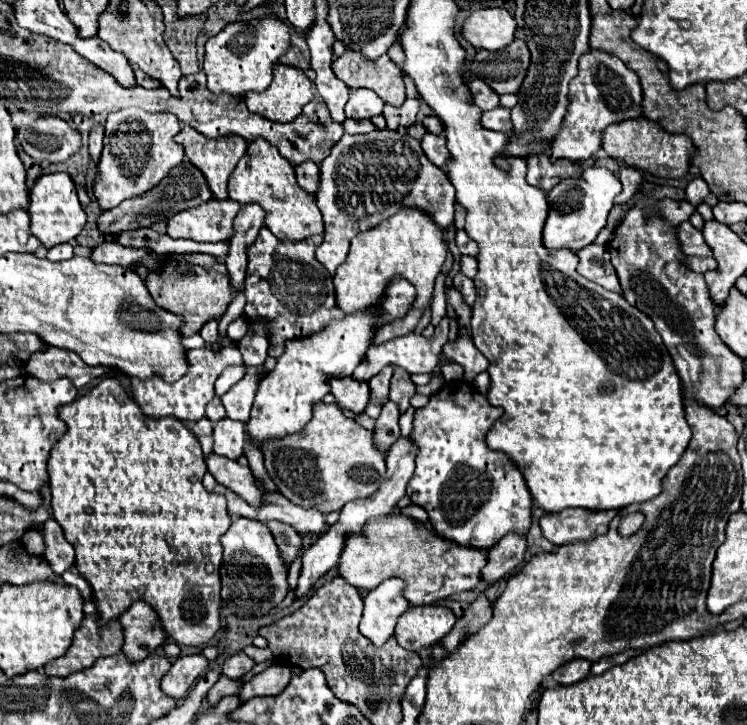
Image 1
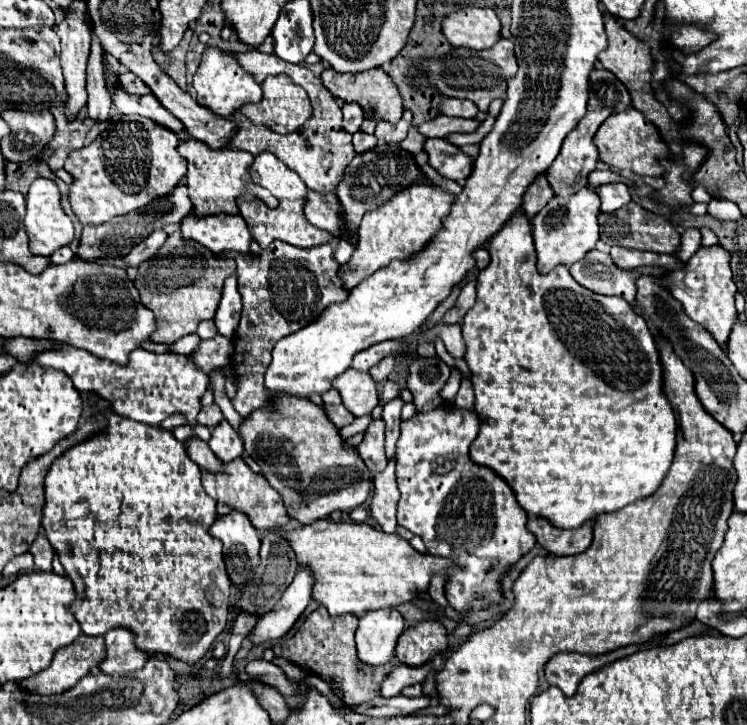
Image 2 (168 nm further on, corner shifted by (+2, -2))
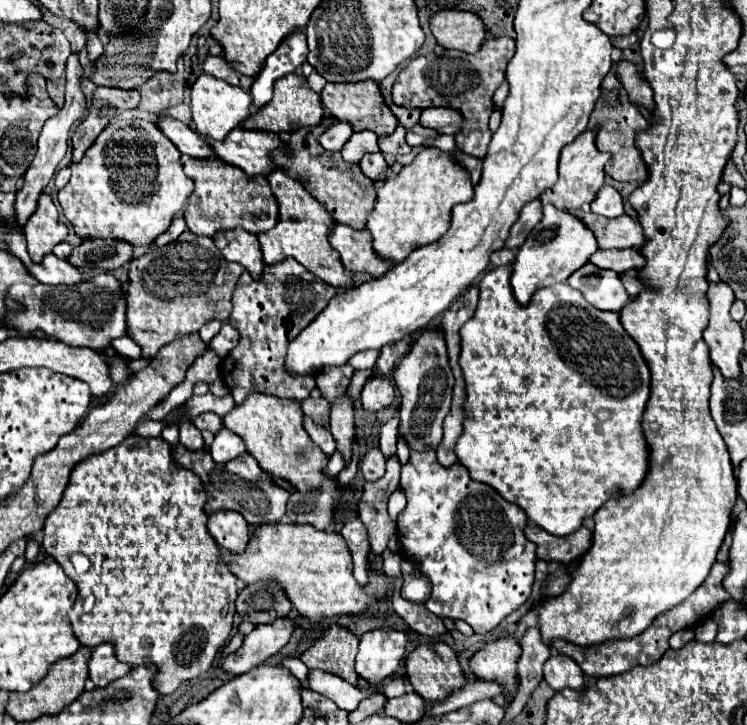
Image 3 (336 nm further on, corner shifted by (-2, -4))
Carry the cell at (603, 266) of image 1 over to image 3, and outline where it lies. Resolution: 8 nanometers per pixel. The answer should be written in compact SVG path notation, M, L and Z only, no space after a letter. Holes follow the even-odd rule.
M584 264L568 278L568 284L584 294L584 298L602 310L622 310L632 296L622 288L620 274L602 270L594 264Z

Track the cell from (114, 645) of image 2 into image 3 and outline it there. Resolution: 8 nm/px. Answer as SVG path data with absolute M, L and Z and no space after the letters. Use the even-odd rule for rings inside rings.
M112 644L96 646L88 666L90 666L90 680L96 686L106 686L106 684L110 684L116 678L126 676L132 670L130 664L122 664L114 656L114 646Z

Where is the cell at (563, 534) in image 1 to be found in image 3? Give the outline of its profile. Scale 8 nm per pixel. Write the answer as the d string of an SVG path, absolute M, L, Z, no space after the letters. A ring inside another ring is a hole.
M528 524L524 528L524 534L538 546L536 548L538 558L556 560L560 564L570 564L572 560L580 558L590 550L592 544L592 532L584 526L572 532L570 536L550 536L548 532L542 532L542 528L538 528L536 524Z

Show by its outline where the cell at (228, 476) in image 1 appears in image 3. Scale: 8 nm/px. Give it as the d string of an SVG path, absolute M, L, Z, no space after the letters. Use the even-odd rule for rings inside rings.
M180 422L180 444L184 444L186 448L190 448L192 452L204 450L204 440L198 428L194 428L192 422Z

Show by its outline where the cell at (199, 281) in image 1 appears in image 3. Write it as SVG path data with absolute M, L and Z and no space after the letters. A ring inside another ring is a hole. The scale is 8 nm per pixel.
M186 230L178 240L164 248L152 248L148 254L130 262L128 328L130 338L142 346L142 356L154 358L158 350L182 336L194 334L210 320L226 322L232 312L232 292L244 268L224 260L208 236L194 236Z

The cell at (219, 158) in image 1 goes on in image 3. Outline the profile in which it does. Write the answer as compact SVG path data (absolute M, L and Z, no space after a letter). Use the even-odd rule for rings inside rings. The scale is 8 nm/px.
M190 158L184 164L184 172L194 178L194 192L188 198L188 206L184 212L184 220L188 230L198 236L212 236L216 230L228 230L242 226L252 234L260 234L270 230L278 220L278 206L272 196L272 190L264 176L246 176L240 168L222 162L220 158L214 160L194 160Z

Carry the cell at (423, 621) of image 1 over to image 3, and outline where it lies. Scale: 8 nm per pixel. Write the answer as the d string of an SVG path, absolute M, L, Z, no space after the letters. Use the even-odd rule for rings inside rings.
M444 642L418 644L406 658L406 678L412 684L412 690L418 692L424 700L442 700L452 690L464 686L464 674L456 660L456 654Z

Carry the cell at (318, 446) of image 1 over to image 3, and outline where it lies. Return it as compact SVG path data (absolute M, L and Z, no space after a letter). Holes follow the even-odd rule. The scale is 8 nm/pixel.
M250 394L222 420L228 430L236 432L244 440L246 450L258 460L264 472L284 478L294 488L286 510L290 522L312 524L318 530L326 530L334 520L334 514L340 508L348 506L348 502L344 500L346 488L342 488L336 478L324 474L328 456L320 448L316 448L316 444L304 430L304 412L300 408L300 402L282 400L278 396Z

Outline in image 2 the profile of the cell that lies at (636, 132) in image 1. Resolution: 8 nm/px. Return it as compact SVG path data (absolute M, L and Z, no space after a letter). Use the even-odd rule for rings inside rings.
M628 106L620 114L612 114L610 118L606 118L594 136L594 144L600 150L602 162L606 162L608 166L620 168L620 170L630 170L638 176L660 176L662 166L658 160L668 158L668 154L670 154L666 142L662 142L662 138L658 134L656 126L652 122L648 122L632 106Z

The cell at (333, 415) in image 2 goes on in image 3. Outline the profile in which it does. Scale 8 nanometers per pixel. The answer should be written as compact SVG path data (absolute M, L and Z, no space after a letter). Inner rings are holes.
M306 398L300 404L302 404L302 410L306 412L306 416L310 416L314 420L314 424L318 424L322 428L328 428L328 424L330 424L330 402L328 400Z

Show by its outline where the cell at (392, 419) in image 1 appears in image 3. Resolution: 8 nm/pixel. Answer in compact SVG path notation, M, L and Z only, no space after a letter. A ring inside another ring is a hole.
M378 446L370 448L366 452L366 456L362 458L360 468L362 468L362 474L364 474L364 478L368 482L374 482L374 480L382 478L384 476L384 470L386 470L386 458L384 458L382 450Z

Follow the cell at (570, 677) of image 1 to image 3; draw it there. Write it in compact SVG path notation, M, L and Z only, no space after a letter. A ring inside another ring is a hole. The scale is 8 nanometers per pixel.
M558 654L546 660L544 664L544 680L554 688L554 690L562 690L562 688L570 688L570 690L584 690L584 672L578 668L578 664L574 664L574 660L570 660L570 656Z

